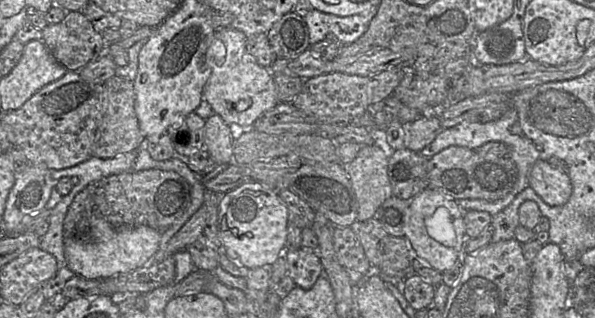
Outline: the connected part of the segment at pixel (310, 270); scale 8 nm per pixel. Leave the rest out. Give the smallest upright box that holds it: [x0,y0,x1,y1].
[283,248,323,290]

